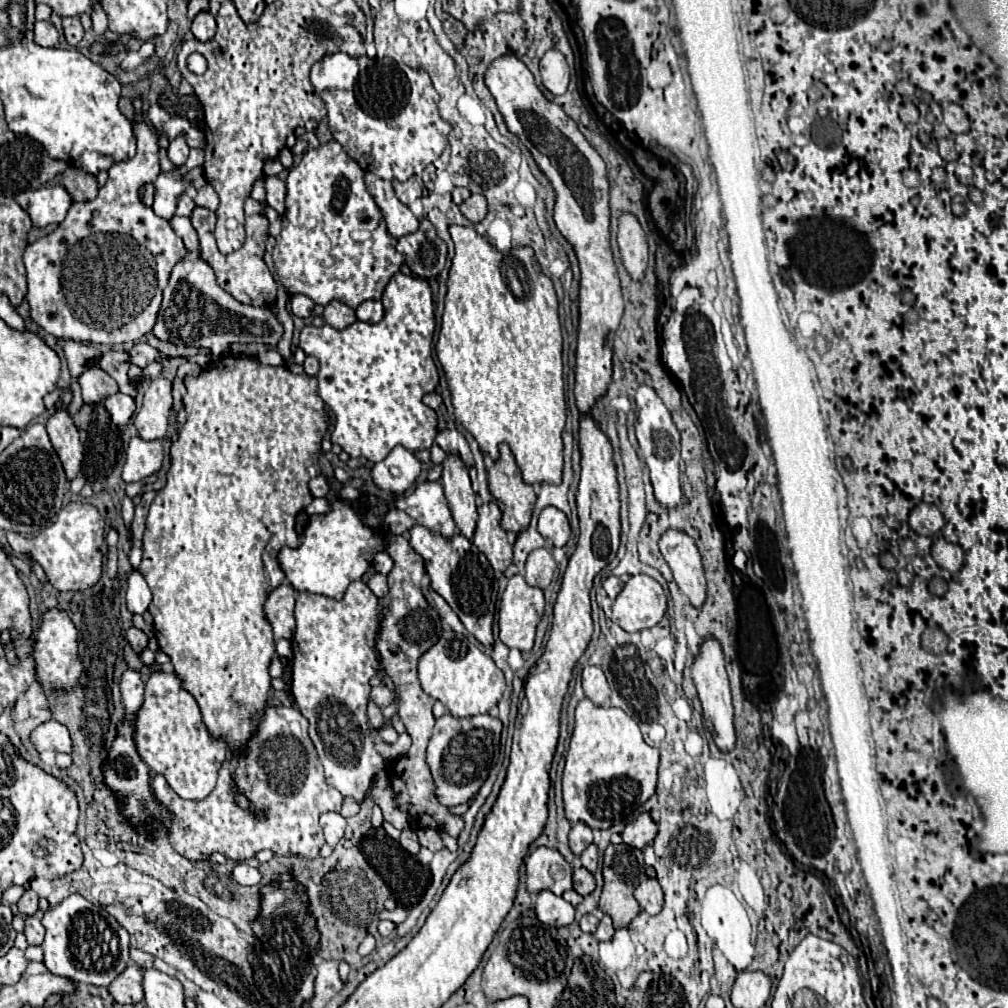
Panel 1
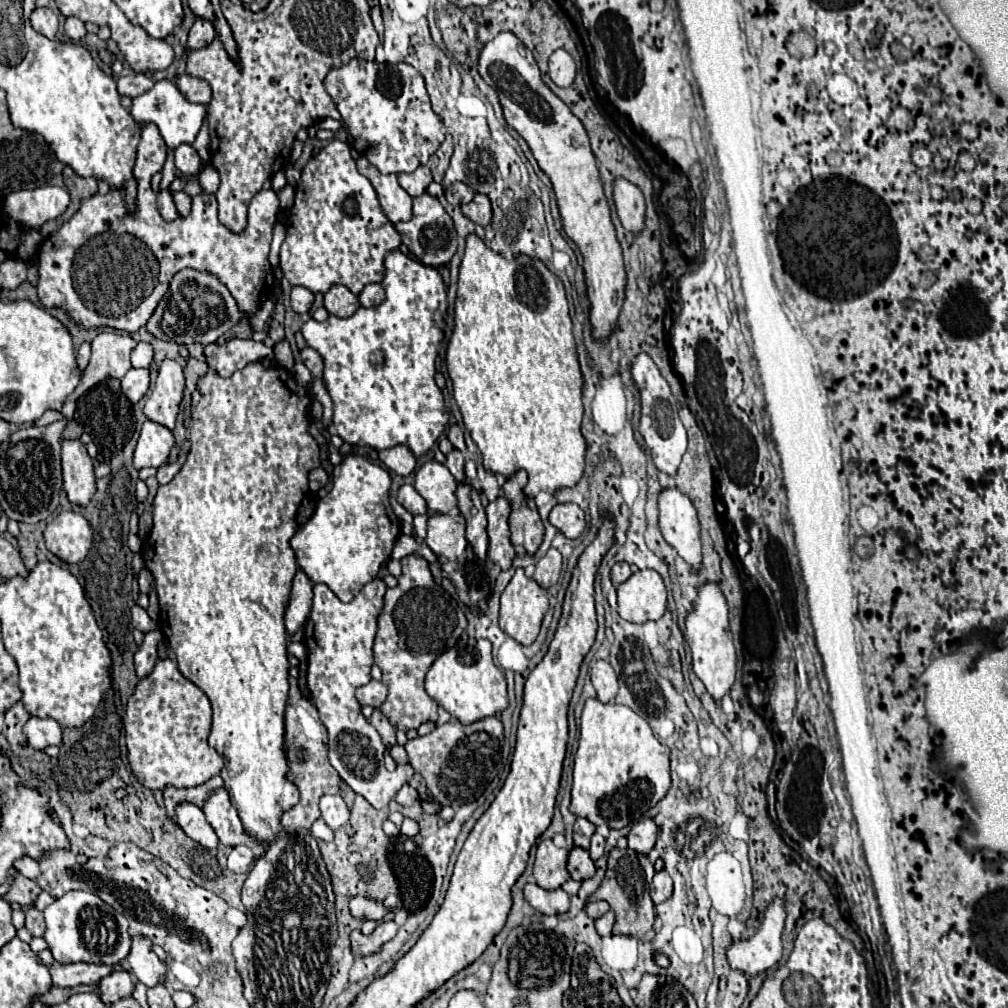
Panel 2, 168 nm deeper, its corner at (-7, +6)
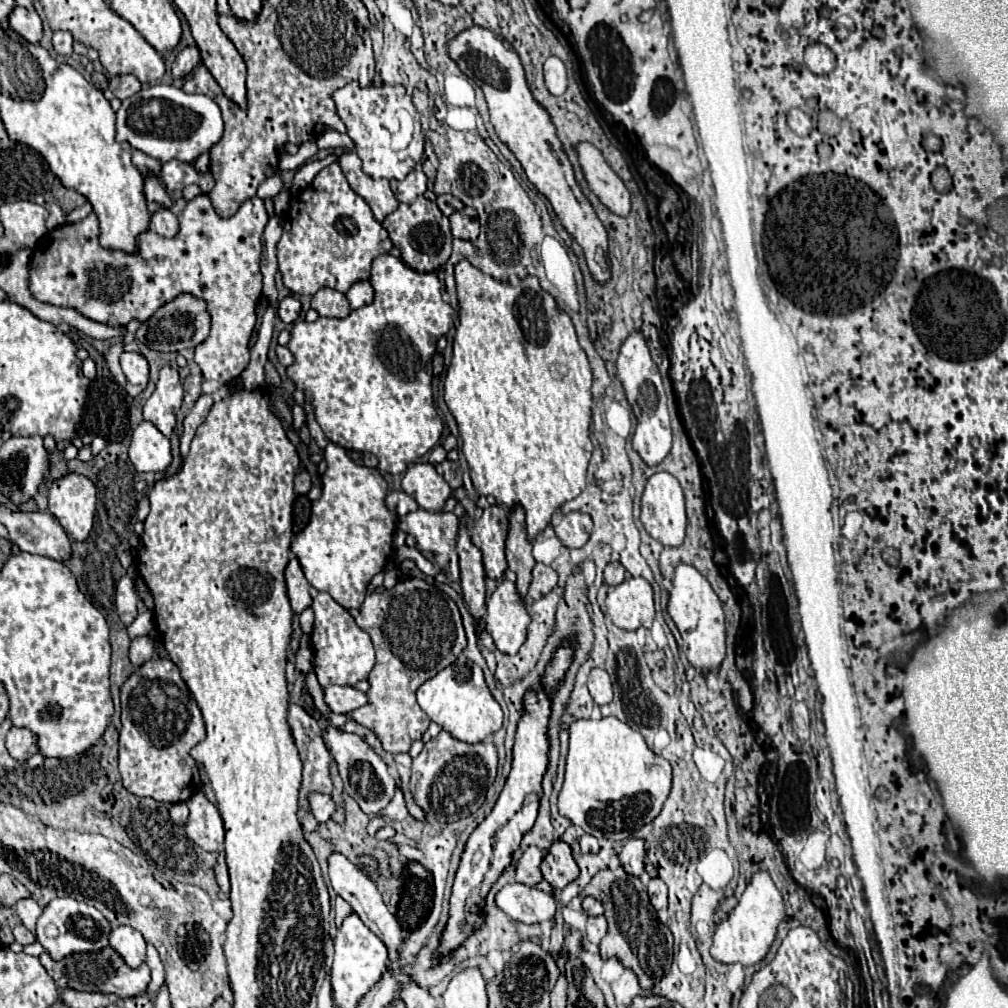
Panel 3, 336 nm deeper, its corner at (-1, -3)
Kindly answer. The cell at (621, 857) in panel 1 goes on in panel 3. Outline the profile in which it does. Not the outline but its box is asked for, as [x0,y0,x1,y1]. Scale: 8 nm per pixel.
[580,867,672,989]

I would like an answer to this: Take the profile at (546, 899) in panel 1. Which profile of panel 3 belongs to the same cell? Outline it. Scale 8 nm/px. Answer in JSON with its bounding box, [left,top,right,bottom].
[496,883,556,923]

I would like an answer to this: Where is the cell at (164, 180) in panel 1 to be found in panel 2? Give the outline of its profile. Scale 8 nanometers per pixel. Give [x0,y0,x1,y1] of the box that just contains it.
[158,190,178,222]

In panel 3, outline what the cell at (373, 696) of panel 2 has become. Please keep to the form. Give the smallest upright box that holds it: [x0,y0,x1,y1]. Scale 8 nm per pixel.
[324,685,366,713]

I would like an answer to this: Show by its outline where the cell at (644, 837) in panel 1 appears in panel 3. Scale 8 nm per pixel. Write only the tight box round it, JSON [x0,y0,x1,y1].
[618,837,646,879]

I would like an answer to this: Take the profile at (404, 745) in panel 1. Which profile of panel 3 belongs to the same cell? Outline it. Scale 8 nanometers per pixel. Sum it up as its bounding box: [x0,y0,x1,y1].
[416,657,502,741]

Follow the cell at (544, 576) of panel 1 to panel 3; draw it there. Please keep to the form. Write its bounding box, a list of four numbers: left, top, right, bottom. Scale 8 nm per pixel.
[528,563,558,601]

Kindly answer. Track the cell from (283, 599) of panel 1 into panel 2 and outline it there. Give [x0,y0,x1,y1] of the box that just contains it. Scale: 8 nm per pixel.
[284,570,312,636]

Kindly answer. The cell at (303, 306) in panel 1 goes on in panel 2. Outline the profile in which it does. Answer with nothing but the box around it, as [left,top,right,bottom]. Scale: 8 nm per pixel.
[290,286,314,314]

